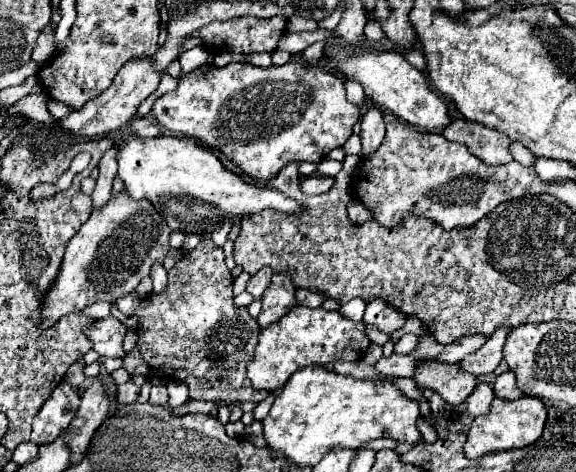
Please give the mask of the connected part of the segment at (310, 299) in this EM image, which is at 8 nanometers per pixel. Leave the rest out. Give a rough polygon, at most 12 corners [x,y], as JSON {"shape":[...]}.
{"shape":[[297,288],[295,298],[299,306],[321,306],[323,294]]}

